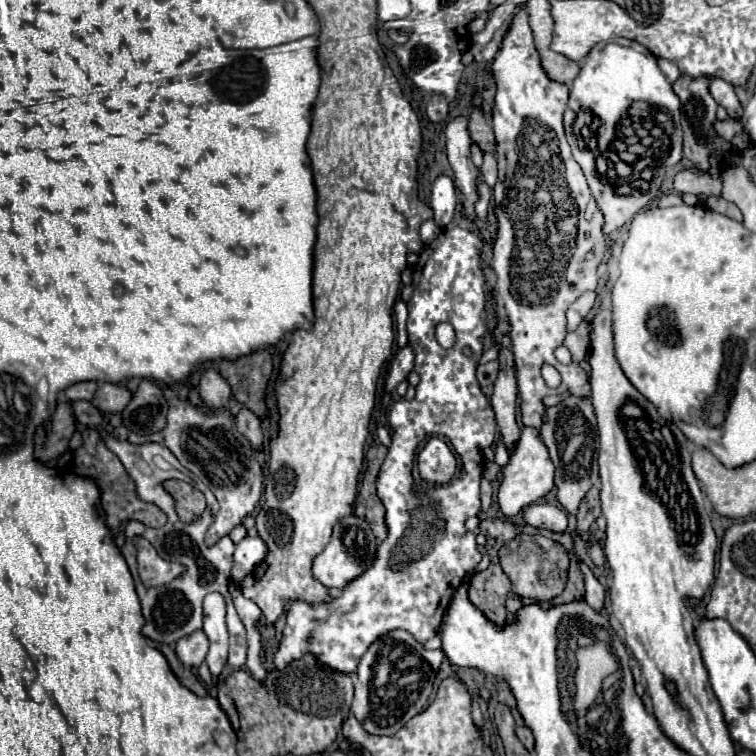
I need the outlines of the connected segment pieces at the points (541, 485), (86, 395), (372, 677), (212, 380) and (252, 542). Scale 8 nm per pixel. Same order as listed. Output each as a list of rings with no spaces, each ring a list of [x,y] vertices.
[[[521,428],[521,436],[515,442],[511,454],[509,454],[509,462],[505,468],[501,468],[501,482],[499,482],[499,508],[507,518],[513,518],[515,514],[519,514],[525,506],[533,504],[535,500],[543,498],[551,488],[553,488],[553,462],[549,460],[549,452],[543,444],[543,440],[539,438],[535,428]]]
[[[77,382],[65,390],[69,400],[91,400],[97,390],[97,382]]]
[[[393,630],[379,636],[379,640],[367,648],[357,666],[351,712],[369,734],[395,734],[427,704],[443,656],[443,650],[427,650],[421,642],[415,640],[413,634],[405,630]]]
[[[207,370],[199,382],[199,394],[205,404],[213,408],[223,408],[231,398],[231,386],[219,372]]]
[[[259,536],[243,538],[235,546],[235,558],[231,570],[233,582],[239,584],[247,574],[251,574],[261,564],[261,560],[265,560],[265,556],[267,556],[267,544]]]

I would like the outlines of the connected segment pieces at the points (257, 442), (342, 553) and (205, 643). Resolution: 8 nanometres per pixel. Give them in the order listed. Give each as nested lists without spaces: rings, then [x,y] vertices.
[[[241,408],[241,412],[237,414],[237,426],[241,428],[241,434],[251,442],[253,448],[261,446],[263,434],[261,434],[261,420],[257,418],[257,414],[249,408]]]
[[[355,514],[353,516],[347,516],[333,530],[331,542],[325,546],[325,550],[313,560],[313,576],[321,584],[325,584],[327,588],[341,590],[349,582],[353,582],[357,576],[361,576],[367,568],[373,566],[373,562],[377,558],[377,548],[379,548],[379,540],[375,538],[373,530],[369,528],[369,522],[367,520],[361,520]]]
[[[197,630],[189,636],[183,636],[175,646],[179,660],[185,666],[201,666],[201,662],[207,656],[207,650],[209,650],[209,638],[205,636],[203,630]]]

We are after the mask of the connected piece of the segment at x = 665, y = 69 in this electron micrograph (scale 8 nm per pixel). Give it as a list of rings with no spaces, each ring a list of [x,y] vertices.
[[[659,58],[657,62],[659,62],[661,72],[663,72],[663,74],[669,78],[669,82],[677,80],[677,76],[679,76],[679,68],[677,68],[677,64],[673,64],[671,60],[665,60],[665,58]]]

